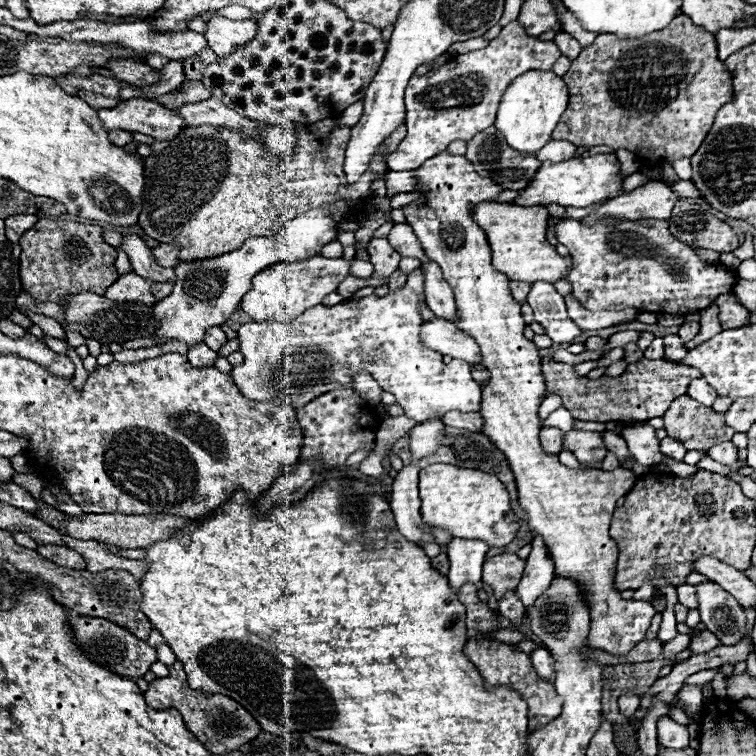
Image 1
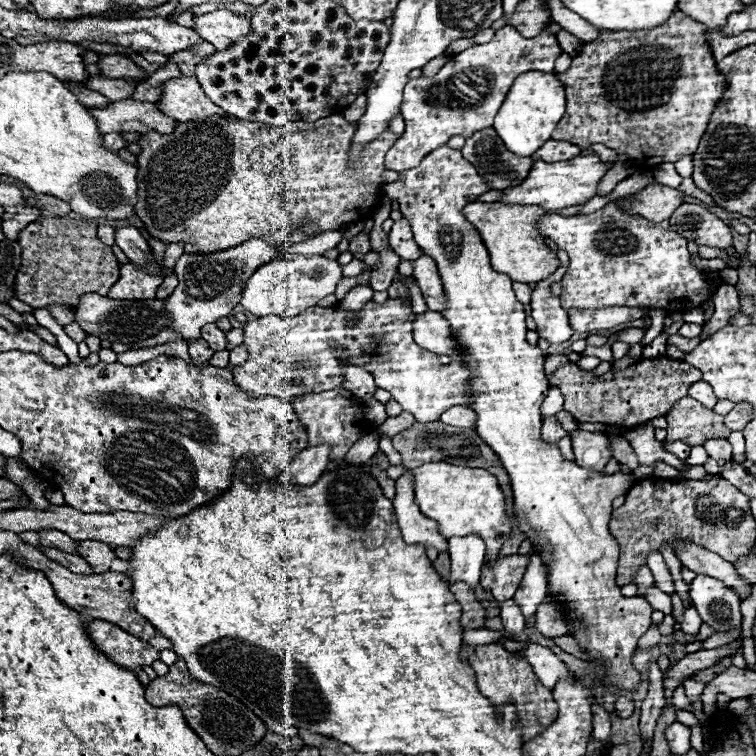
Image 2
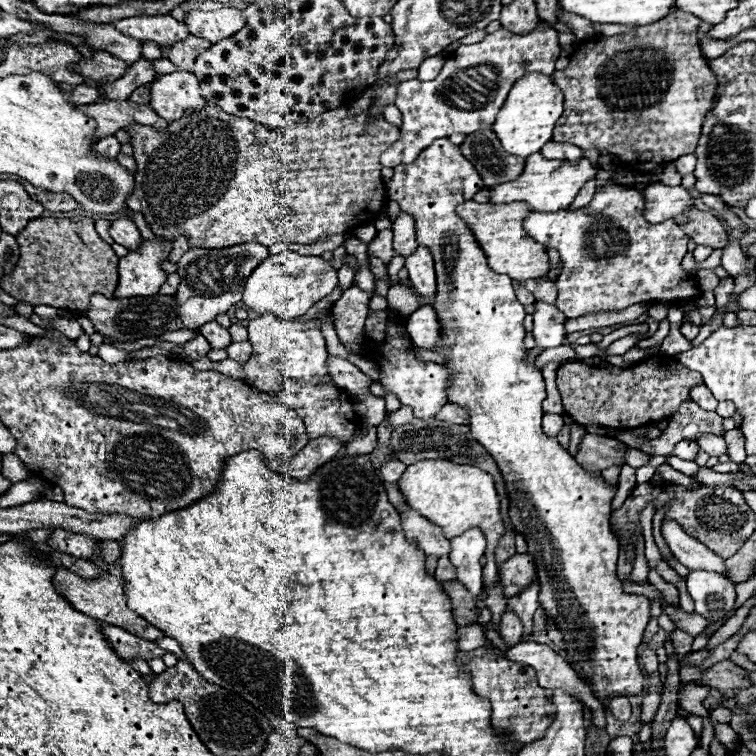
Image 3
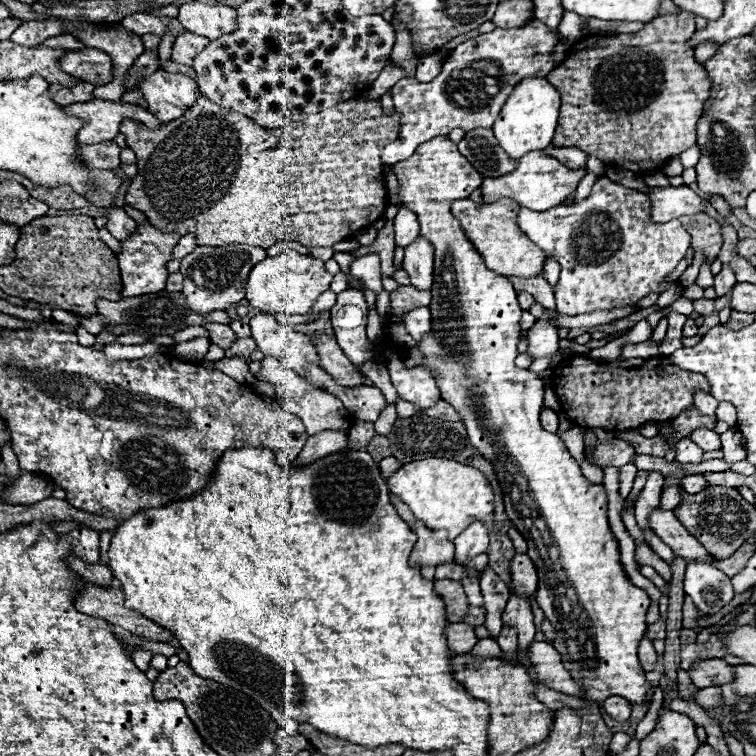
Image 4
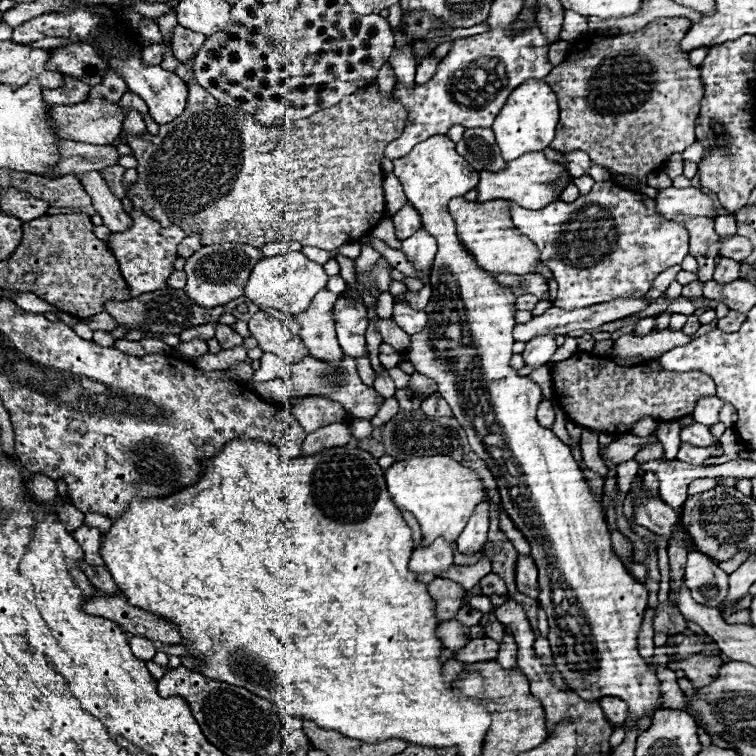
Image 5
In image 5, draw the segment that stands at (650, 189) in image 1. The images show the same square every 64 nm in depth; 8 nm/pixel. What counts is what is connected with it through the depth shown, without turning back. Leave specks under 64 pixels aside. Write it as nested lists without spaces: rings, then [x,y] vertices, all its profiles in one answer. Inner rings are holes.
[[[666,188],[658,192],[656,206],[664,218],[674,218],[678,214],[686,216],[704,216],[704,218],[716,218],[718,208],[712,196],[702,192],[700,188]]]

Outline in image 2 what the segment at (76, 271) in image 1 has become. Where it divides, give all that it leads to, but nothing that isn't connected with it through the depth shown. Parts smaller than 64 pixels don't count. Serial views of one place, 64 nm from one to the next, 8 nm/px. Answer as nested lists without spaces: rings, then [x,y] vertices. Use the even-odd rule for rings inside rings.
[[[40,218],[20,232],[18,244],[22,246],[22,262],[14,280],[14,296],[32,308],[52,304],[74,308],[88,292],[108,296],[108,288],[118,280],[118,260],[112,248],[98,240],[94,222]]]

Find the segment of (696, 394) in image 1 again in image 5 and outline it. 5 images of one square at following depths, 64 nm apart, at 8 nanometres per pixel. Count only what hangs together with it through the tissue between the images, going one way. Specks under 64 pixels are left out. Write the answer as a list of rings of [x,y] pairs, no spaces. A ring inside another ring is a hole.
[[[704,396],[704,398],[698,400],[698,404],[696,404],[694,412],[692,412],[692,418],[696,422],[700,422],[700,424],[714,426],[714,424],[720,422],[718,420],[718,414],[720,414],[720,410],[722,410],[724,404],[726,402],[720,400],[720,398],[716,398],[716,396]]]

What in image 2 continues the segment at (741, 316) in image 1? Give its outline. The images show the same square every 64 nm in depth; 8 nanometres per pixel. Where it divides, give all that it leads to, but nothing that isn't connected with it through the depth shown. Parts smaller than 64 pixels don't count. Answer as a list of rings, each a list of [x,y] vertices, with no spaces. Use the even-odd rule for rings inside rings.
[[[720,284],[714,292],[714,314],[706,322],[704,332],[710,336],[712,332],[718,332],[724,328],[730,320],[730,316],[740,312],[740,302],[738,302],[738,292],[736,286],[732,284]]]

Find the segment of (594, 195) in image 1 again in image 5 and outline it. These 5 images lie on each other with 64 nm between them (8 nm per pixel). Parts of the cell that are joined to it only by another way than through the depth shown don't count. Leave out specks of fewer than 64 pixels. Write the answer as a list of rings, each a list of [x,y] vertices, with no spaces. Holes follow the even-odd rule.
[[[530,152],[524,154],[512,162],[500,172],[480,172],[480,182],[476,186],[478,190],[478,202],[488,202],[488,200],[514,200],[518,206],[528,208],[528,210],[538,210],[552,200],[560,198],[560,190],[548,188],[554,180],[558,180],[564,174],[564,168],[560,164],[548,162],[544,158],[544,152]]]

